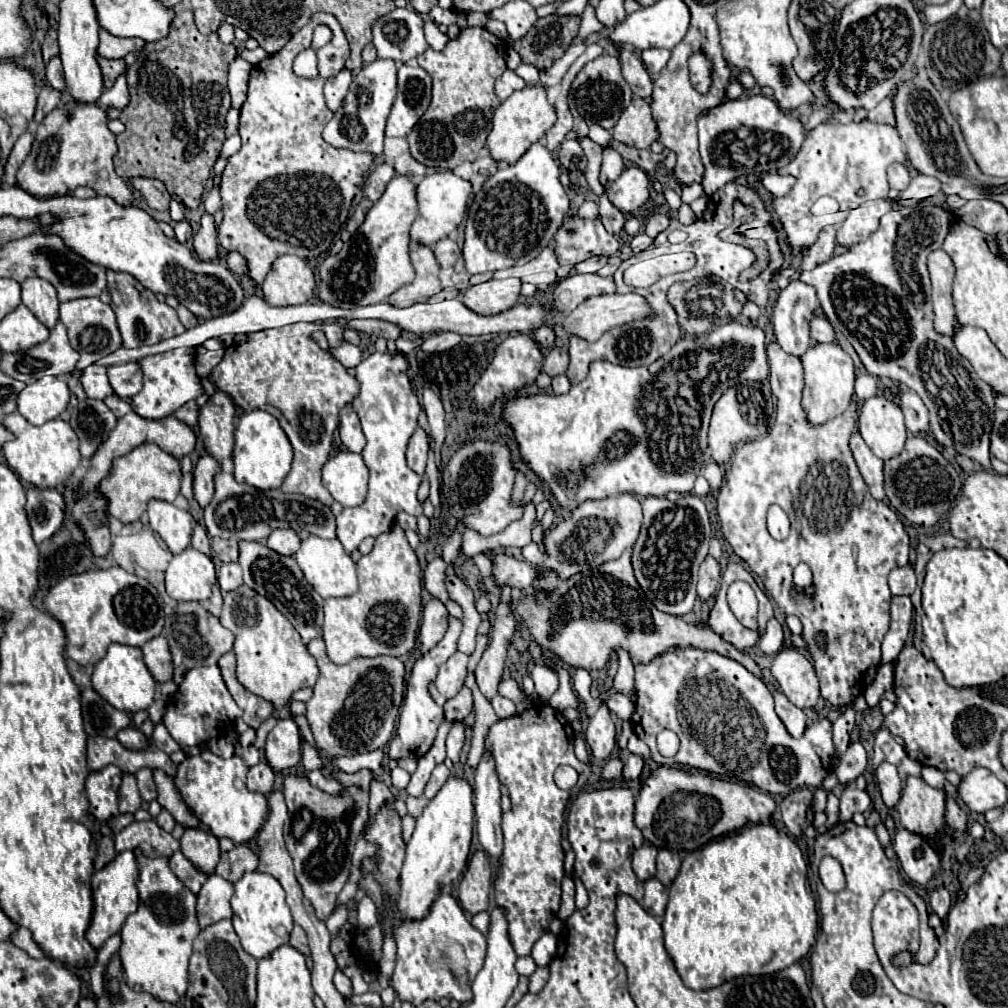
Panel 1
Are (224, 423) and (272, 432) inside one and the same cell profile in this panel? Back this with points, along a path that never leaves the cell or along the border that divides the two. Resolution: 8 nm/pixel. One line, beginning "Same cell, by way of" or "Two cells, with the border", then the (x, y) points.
Two cells, with the border (233, 460), (233, 450), (235, 447), (234, 433), (237, 417)

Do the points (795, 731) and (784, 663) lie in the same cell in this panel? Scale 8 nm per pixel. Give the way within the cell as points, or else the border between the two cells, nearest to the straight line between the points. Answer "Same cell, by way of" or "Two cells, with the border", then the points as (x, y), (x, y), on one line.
Two cells, with the border (772, 681), (778, 682), (790, 703), (807, 712)

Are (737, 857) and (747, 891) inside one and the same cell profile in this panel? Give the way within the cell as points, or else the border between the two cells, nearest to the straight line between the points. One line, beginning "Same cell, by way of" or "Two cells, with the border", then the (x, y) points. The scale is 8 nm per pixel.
Same cell, by way of (744, 874)

